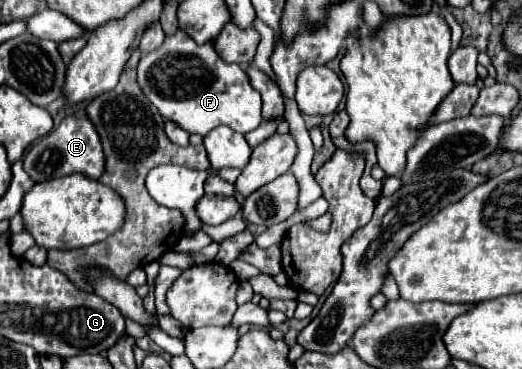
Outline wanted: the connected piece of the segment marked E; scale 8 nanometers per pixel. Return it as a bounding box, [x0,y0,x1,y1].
[22,113,104,183]

